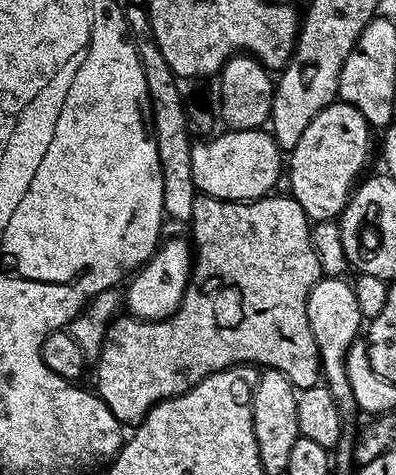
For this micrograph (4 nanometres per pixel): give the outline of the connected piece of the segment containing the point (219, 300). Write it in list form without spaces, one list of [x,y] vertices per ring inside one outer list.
[[[198,194],[197,200],[194,201],[194,213],[191,220],[193,227],[192,246],[195,248],[195,258],[193,261],[193,270],[189,272],[189,284],[185,290],[183,301],[179,309],[171,317],[160,319],[159,321],[147,321],[146,319],[137,319],[128,313],[121,313],[110,323],[109,328],[105,331],[103,345],[97,367],[97,387],[96,394],[101,396],[107,409],[119,420],[122,425],[140,424],[141,420],[149,414],[149,411],[155,404],[163,402],[165,399],[173,399],[176,395],[182,395],[191,390],[191,388],[203,381],[208,375],[219,373],[228,367],[238,365],[260,365],[262,368],[270,367],[279,369],[293,383],[294,387],[300,389],[303,387],[318,386],[322,378],[322,368],[320,357],[317,353],[315,337],[309,328],[307,319],[307,301],[312,287],[322,278],[320,262],[317,259],[316,250],[313,248],[312,237],[310,235],[311,221],[305,216],[305,211],[288,194],[277,195],[270,194],[264,199],[255,199],[252,201],[230,201],[228,199],[216,199],[210,195]]]

